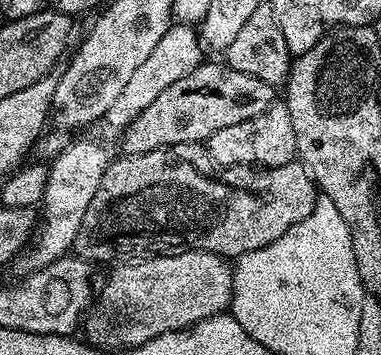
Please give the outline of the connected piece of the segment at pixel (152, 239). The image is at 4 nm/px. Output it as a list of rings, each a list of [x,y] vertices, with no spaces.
[[[128,153],[118,158],[111,160],[110,165],[104,171],[104,179],[100,179],[100,187],[96,187],[96,195],[92,195],[92,203],[88,203],[88,211],[84,211],[84,219],[80,223],[80,231],[76,235],[76,239],[74,240],[74,248],[72,250],[73,256],[81,257],[83,261],[88,261],[91,263],[97,263],[97,261],[114,261],[110,263],[118,263],[123,259],[130,259],[133,253],[142,253],[138,255],[165,255],[168,253],[184,253],[187,249],[198,249],[201,253],[216,253],[220,257],[225,257],[227,259],[236,259],[240,255],[244,255],[248,251],[260,251],[260,247],[268,247],[268,243],[276,243],[276,239],[280,239],[280,235],[284,235],[284,231],[288,231],[292,226],[296,223],[300,223],[300,219],[308,219],[308,215],[312,215],[312,207],[318,202],[318,198],[320,196],[320,190],[317,185],[314,183],[314,178],[310,176],[310,170],[306,168],[305,165],[299,163],[297,160],[289,161],[286,165],[272,165],[266,168],[263,168],[261,171],[254,171],[254,173],[250,177],[250,186],[247,189],[241,189],[238,185],[229,185],[226,181],[217,181],[214,177],[209,177],[206,173],[201,173],[200,170],[197,169],[194,165],[174,165],[170,169],[170,194],[166,194],[166,161],[165,156],[159,155],[158,153]]]

